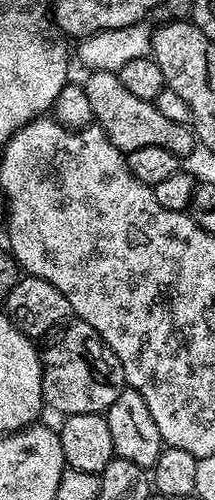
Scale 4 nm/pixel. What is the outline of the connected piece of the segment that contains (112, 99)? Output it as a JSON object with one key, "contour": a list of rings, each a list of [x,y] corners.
{"contour":[[[93,71],[85,81],[84,88],[95,126],[102,128],[119,151],[127,153],[134,149],[146,149],[146,145],[158,145],[158,149],[170,149],[170,153],[187,157],[192,146],[197,146],[198,140],[191,126],[170,121],[159,112],[155,102],[134,97],[134,93],[130,93],[130,89],[122,85],[117,72]]]}

